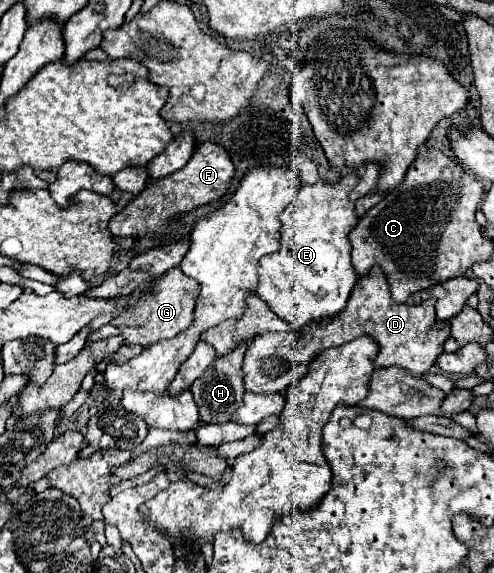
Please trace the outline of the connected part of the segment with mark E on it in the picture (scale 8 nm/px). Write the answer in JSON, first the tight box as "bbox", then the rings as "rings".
{"bbox":[255,172,359,332],"rings":[[[359,172],[341,176],[337,182],[325,182],[319,178],[315,184],[303,184],[297,198],[281,214],[281,248],[259,260],[259,286],[255,294],[281,318],[285,318],[295,332],[311,320],[321,320],[341,312],[349,300],[349,294],[357,282],[357,272],[351,264],[349,232],[357,226],[355,204],[349,200],[349,192],[357,186]]]}

